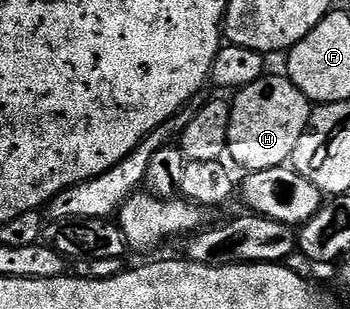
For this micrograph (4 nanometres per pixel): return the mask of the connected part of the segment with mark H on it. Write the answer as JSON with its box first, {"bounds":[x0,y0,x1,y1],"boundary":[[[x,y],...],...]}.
{"bounds":[228,76,311,171],"boundary":[[[266,76],[255,80],[255,84],[236,91],[229,111],[228,157],[233,157],[234,167],[242,166],[242,171],[266,170],[286,165],[299,144],[299,136],[309,123],[311,103],[295,88],[288,77]]]}

